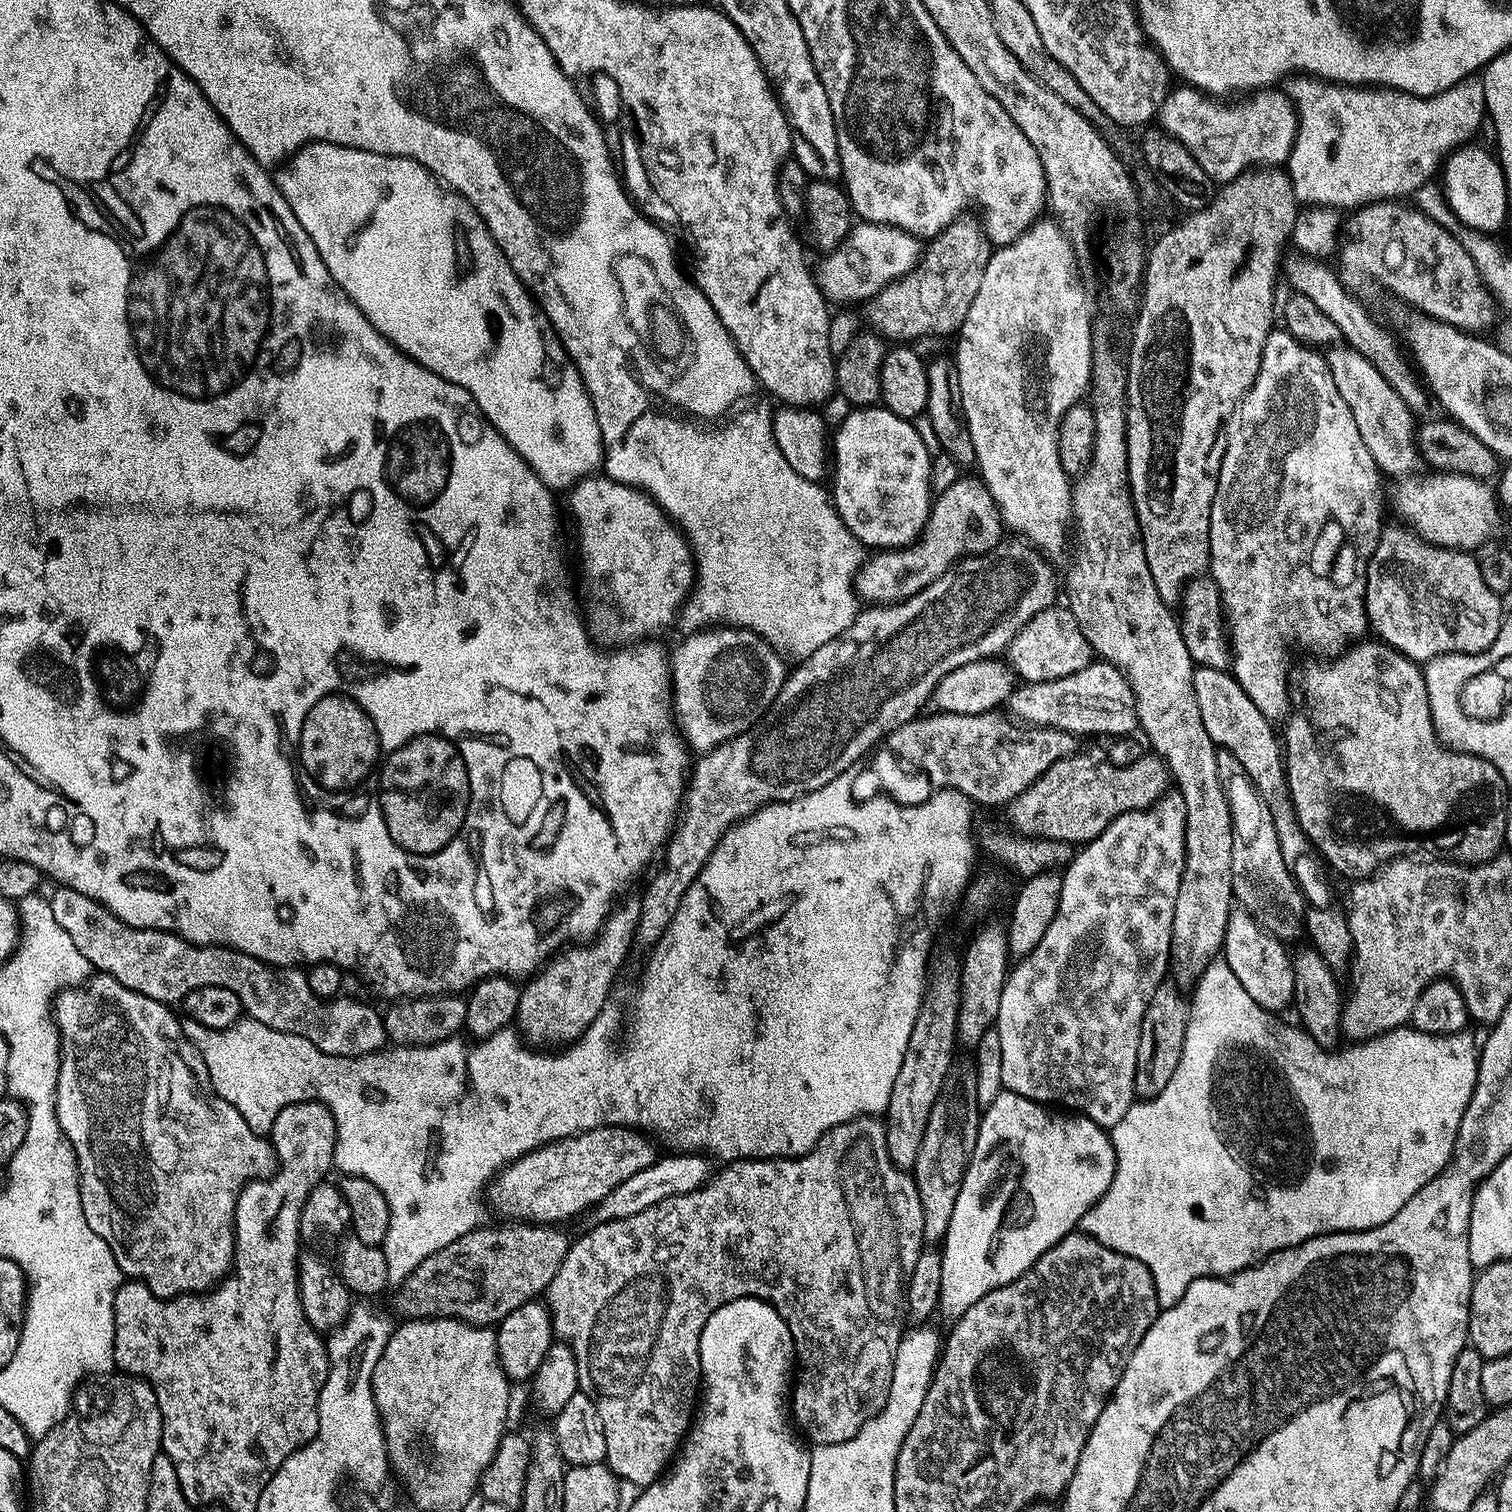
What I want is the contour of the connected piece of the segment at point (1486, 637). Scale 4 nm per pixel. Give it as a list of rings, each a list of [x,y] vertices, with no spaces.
[[[1385,531],[1368,561],[1364,602],[1371,631],[1376,631],[1383,643],[1413,662],[1427,662],[1435,656],[1449,656],[1455,652],[1467,656],[1484,652],[1498,638],[1506,612],[1500,609],[1498,593],[1482,582],[1479,559],[1452,548],[1437,548],[1415,535],[1407,535]]]

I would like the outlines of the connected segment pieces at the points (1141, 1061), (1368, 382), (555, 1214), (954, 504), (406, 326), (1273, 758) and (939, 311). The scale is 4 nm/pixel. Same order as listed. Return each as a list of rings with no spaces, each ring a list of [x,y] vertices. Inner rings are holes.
[[[1161,988],[1152,996],[1139,1031],[1138,1062],[1133,1086],[1133,1095],[1137,1099],[1155,1099],[1173,1077],[1178,1058],[1181,1056],[1181,1042],[1186,1032],[1184,1021],[1187,1014],[1187,1005],[1185,1003],[1183,1005],[1181,1000],[1168,992],[1166,988]]]
[[[1354,353],[1354,364],[1350,364],[1350,376],[1354,382],[1354,396],[1342,396],[1346,398],[1346,406],[1350,406],[1350,414],[1354,414],[1354,426],[1358,426],[1358,434],[1362,434],[1362,442],[1366,450],[1374,458],[1377,469],[1384,472],[1400,472],[1408,474],[1418,464],[1418,452],[1415,445],[1410,445],[1414,438],[1412,422],[1414,415],[1399,398],[1390,384],[1382,378],[1375,367],[1360,355]]]
[[[601,1126],[589,1132],[577,1132],[574,1142],[564,1144],[560,1141],[560,1148],[551,1143],[546,1152],[538,1148],[538,1154],[530,1152],[530,1158],[523,1155],[526,1168],[522,1164],[522,1168],[514,1167],[512,1172],[512,1190],[518,1194],[520,1202],[516,1222],[531,1222],[536,1226],[559,1225],[559,1220],[568,1220],[579,1212],[587,1213],[610,1194],[614,1186],[622,1186],[630,1174],[638,1174],[638,1170],[646,1170],[646,1166],[656,1163],[658,1153],[652,1149],[653,1141],[643,1131],[636,1130],[632,1126]]]
[[[961,475],[950,487],[933,499],[928,523],[919,540],[906,548],[880,550],[867,559],[856,578],[855,588],[864,602],[895,602],[921,593],[947,568],[965,556],[989,552],[1001,543],[1000,507],[983,480],[975,475]]]
[[[308,144],[287,161],[279,172],[280,192],[286,198],[294,218],[298,218],[302,230],[306,230],[310,242],[314,242],[322,262],[326,262],[326,270],[330,270],[336,285],[352,299],[354,306],[362,310],[364,317],[395,348],[400,348],[410,359],[417,360],[423,368],[428,368],[434,374],[465,388],[474,398],[476,405],[480,407],[481,416],[500,431],[502,438],[510,442],[514,451],[535,470],[549,488],[553,490],[571,489],[580,481],[587,480],[601,467],[604,459],[604,439],[600,433],[598,418],[588,393],[588,387],[584,385],[584,379],[580,377],[576,363],[568,356],[563,342],[560,341],[560,335],[552,329],[552,324],[536,303],[532,293],[516,276],[506,254],[502,254],[485,220],[480,217],[476,212],[476,207],[465,196],[445,186],[416,160],[405,156],[383,156],[377,152],[367,152],[337,144]]]
[[[1200,666],[1193,671],[1192,681],[1194,682],[1195,697],[1198,698],[1202,722],[1212,743],[1219,749],[1234,754],[1255,785],[1261,800],[1271,799],[1268,813],[1274,822],[1282,858],[1289,862],[1293,862],[1299,857],[1318,858],[1319,852],[1297,821],[1296,811],[1288,794],[1282,746],[1281,743],[1279,746],[1271,729],[1273,728],[1271,721],[1267,720],[1254,706],[1254,702],[1250,701],[1249,696],[1238,686],[1235,677],[1229,671]]]
[[[957,217],[951,224],[947,224],[940,233],[931,241],[932,244],[928,249],[923,249],[922,255],[916,262],[914,268],[905,273],[904,276],[898,277],[896,280],[891,280],[879,293],[867,301],[868,307],[868,324],[873,333],[879,334],[885,341],[888,342],[916,342],[912,340],[920,340],[923,336],[948,336],[959,333],[962,322],[965,320],[966,313],[970,308],[970,303],[974,300],[974,295],[978,294],[978,289],[982,284],[982,277],[985,274],[986,266],[989,264],[989,258],[992,253],[992,245],[988,241],[987,235],[984,235],[982,224],[974,218]]]

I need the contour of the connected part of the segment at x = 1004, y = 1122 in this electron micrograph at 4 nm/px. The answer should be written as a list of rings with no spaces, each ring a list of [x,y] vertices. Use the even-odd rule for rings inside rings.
[[[1007,1090],[1000,1092],[990,1106],[983,1109],[980,1117],[980,1129],[978,1138],[973,1148],[972,1156],[969,1158],[968,1168],[965,1170],[964,1180],[961,1183],[961,1190],[958,1192],[957,1202],[954,1203],[954,1212],[950,1217],[949,1228],[942,1241],[942,1288],[940,1290],[940,1306],[938,1316],[947,1322],[955,1322],[994,1288],[1001,1288],[1010,1282],[1017,1280],[1030,1266],[1034,1264],[1050,1248],[1057,1244],[1063,1236],[1068,1235],[1079,1225],[1080,1219],[1086,1215],[1089,1208],[1099,1200],[1101,1194],[1107,1190],[1113,1178],[1113,1171],[1116,1169],[1116,1156],[1113,1154],[1112,1140],[1109,1133],[1100,1125],[1093,1122],[1088,1116],[1069,1114],[1064,1110],[1053,1110],[1038,1100],[1031,1100],[1022,1094],[1014,1094]]]

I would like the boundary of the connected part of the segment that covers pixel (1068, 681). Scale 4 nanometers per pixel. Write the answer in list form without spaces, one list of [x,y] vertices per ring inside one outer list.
[[[1091,662],[1084,669],[1054,681],[1021,683],[1006,701],[1007,707],[1012,707],[1011,715],[1034,726],[1058,728],[1073,734],[1106,732],[1108,737],[1118,738],[1135,733],[1138,721],[1132,681],[1113,664],[1099,663]]]

